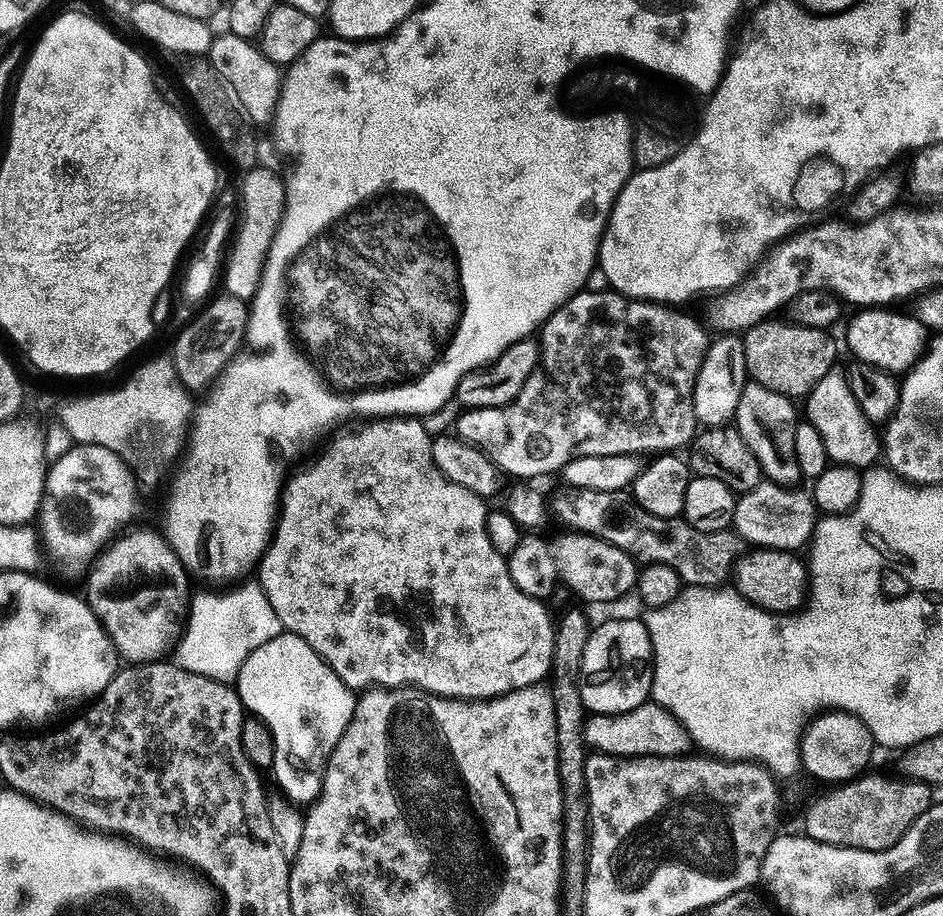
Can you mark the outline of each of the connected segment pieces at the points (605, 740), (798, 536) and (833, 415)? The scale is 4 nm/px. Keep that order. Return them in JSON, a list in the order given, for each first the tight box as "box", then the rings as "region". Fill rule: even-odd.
[{"box":[584,702,690,756],"region":[[[645,702],[629,712],[619,712],[617,716],[589,715],[584,721],[584,742],[589,749],[606,752],[609,756],[682,756],[689,751],[690,737],[678,718],[655,702]]]},{"box":[732,482,818,554],"region":[[[762,482],[737,499],[732,524],[749,545],[776,548],[792,554],[800,550],[796,548],[802,547],[807,540],[809,543],[813,539],[818,523],[814,501],[807,491],[791,492],[788,488],[791,487],[776,482]]]},{"box":[806,370,882,470],"region":[[[833,370],[825,374],[806,397],[808,403],[807,423],[813,424],[822,434],[826,454],[833,465],[845,464],[847,468],[867,470],[882,456],[882,440],[877,425],[862,414],[862,406],[854,398],[848,385],[848,377],[843,371]]]}]

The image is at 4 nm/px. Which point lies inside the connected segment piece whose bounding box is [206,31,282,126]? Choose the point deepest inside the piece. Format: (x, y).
(258, 79)

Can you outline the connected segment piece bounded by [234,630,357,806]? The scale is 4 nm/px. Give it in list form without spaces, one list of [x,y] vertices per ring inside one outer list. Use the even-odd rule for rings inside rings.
[[[287,630],[280,632],[278,638],[262,642],[258,650],[242,662],[242,670],[236,675],[234,687],[240,694],[240,701],[255,719],[263,720],[272,731],[272,741],[276,747],[274,762],[270,769],[276,775],[280,788],[289,801],[300,806],[308,806],[319,797],[324,789],[324,771],[332,758],[333,750],[346,734],[356,712],[357,697],[353,689],[347,688],[329,666],[298,634]]]

